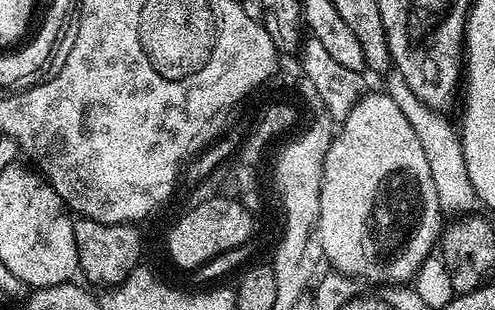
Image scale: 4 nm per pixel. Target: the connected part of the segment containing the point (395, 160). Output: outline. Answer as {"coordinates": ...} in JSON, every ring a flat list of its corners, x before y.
{"coordinates":[[384,91,379,93,365,92,357,101,347,117,344,118,340,129,335,130,331,138,328,154,324,160,324,174,322,175,322,187,320,188,320,224,318,226,318,236,320,239,320,252,325,262,329,261,331,268,337,273,346,273,350,277,359,279,364,283,375,283,382,285,404,285,411,282,419,271,420,265,428,257,433,256,438,245,438,238,442,232,442,210,439,205,438,192,435,191,434,179,431,178,430,167,426,163,425,152,418,141,414,128,407,123,406,118,398,111,397,104,388,97]]}

